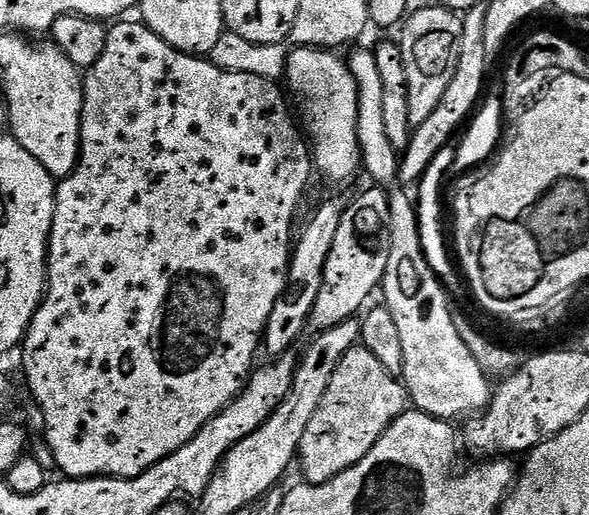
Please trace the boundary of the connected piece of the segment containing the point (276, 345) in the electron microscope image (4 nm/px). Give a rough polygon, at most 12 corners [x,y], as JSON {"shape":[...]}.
{"shape":[[344,197],[327,199],[300,231],[289,282],[265,325],[276,360],[309,330]]}

